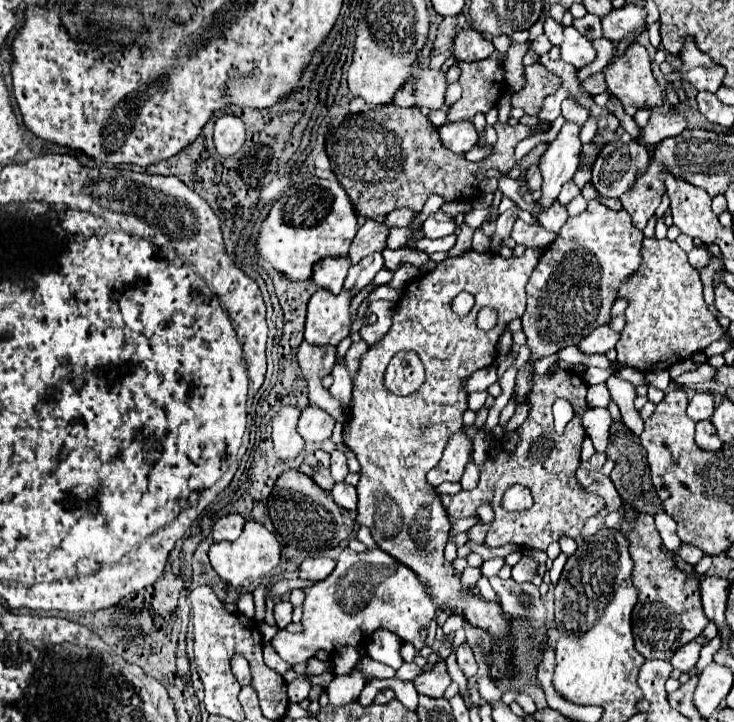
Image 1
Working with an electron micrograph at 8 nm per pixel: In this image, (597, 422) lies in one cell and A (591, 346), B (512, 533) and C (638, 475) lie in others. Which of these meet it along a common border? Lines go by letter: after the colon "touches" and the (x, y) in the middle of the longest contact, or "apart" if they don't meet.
A: apart
B: touches (581, 421)
C: touches (608, 436)

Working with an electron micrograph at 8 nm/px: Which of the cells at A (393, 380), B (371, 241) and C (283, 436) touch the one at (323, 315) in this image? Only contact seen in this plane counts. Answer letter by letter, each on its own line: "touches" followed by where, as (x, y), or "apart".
A: apart
B: apart
C: apart

